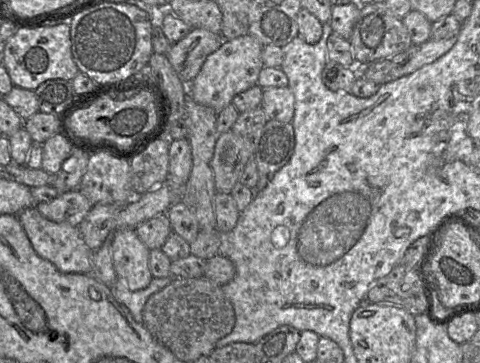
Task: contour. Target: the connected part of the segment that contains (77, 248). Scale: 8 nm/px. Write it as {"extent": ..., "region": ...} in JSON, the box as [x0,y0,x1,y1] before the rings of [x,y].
{"extent":[17,206,94,274],"region":[[[35,206],[24,209],[17,218],[40,257],[63,273],[91,274],[94,252],[84,242],[78,227],[66,222],[51,221],[41,215]]]}

